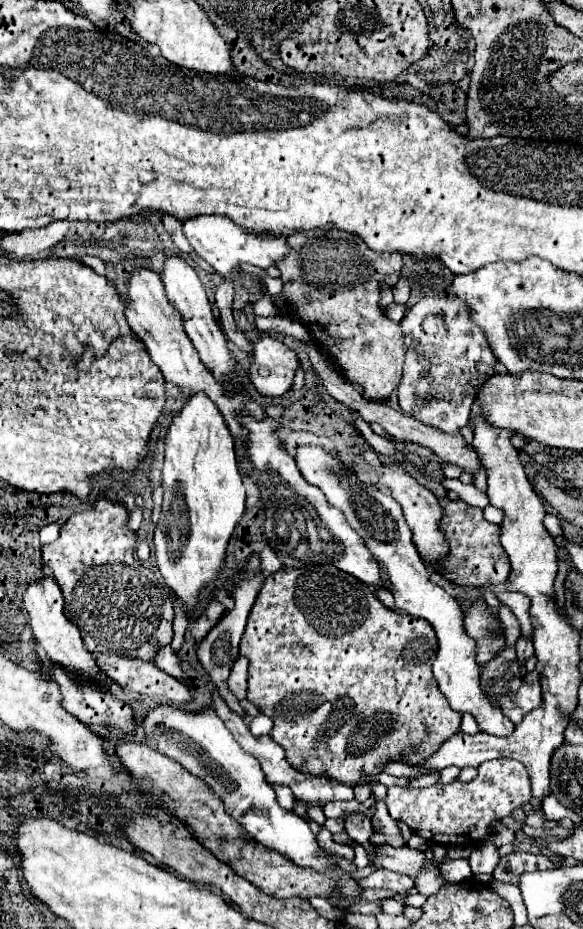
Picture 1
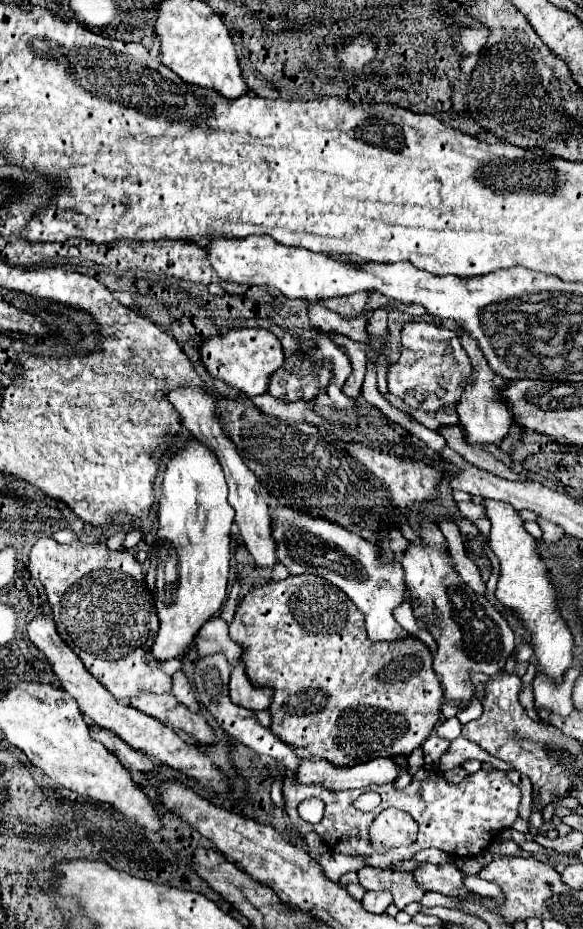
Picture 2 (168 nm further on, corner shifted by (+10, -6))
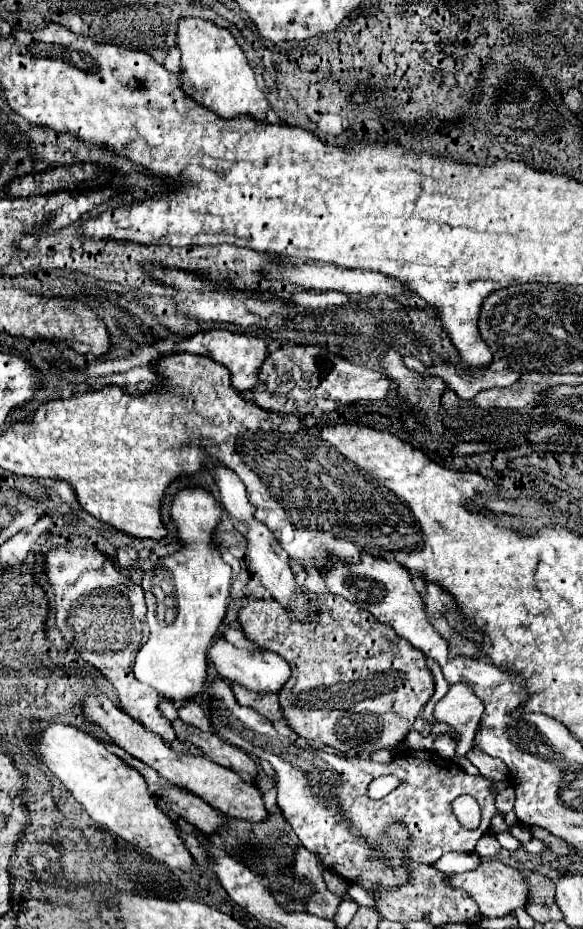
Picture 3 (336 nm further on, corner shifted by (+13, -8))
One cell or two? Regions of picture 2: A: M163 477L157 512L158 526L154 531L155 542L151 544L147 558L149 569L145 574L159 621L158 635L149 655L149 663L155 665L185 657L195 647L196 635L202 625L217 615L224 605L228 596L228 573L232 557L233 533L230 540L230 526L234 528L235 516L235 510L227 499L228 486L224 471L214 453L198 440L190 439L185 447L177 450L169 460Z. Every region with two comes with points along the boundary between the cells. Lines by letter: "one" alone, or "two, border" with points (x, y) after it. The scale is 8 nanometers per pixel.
A: one

